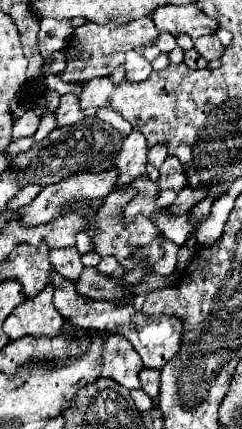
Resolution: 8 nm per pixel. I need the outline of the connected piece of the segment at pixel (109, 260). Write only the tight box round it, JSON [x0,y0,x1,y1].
[95,256,123,276]

